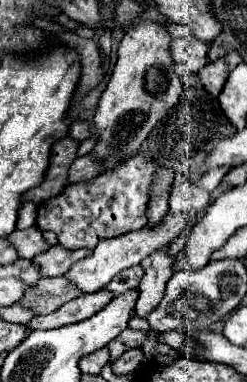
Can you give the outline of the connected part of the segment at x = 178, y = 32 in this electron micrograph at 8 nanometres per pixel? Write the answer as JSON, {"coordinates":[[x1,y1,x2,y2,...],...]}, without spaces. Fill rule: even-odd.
{"coordinates":[[180,23,166,25,170,33,170,53,176,63,186,65,192,73,198,73,206,65,208,43,194,37,194,33]]}

